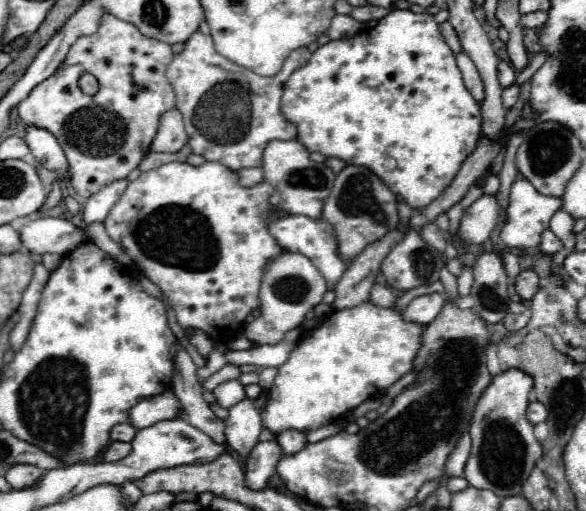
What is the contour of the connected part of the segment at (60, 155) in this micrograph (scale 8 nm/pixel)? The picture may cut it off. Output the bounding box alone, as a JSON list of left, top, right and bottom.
[24,126,70,180]

